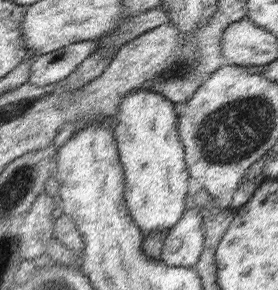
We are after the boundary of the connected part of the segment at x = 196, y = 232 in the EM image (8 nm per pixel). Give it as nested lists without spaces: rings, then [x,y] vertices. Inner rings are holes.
[[[200,207],[187,211],[183,220],[168,235],[163,253],[163,260],[171,266],[196,267],[206,249],[207,233],[204,226],[204,217]]]

